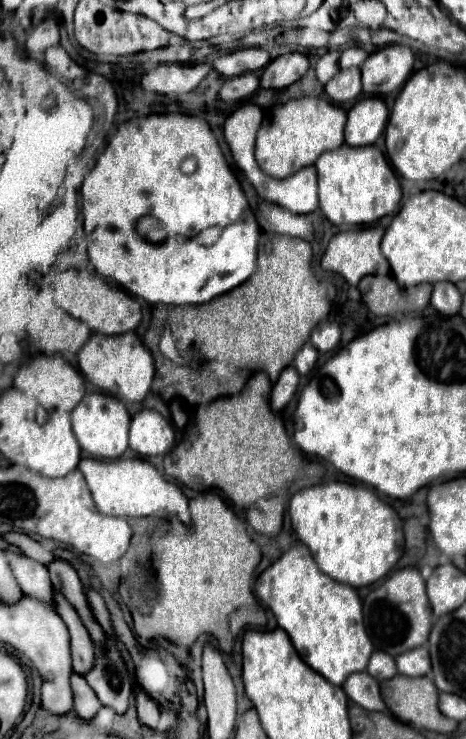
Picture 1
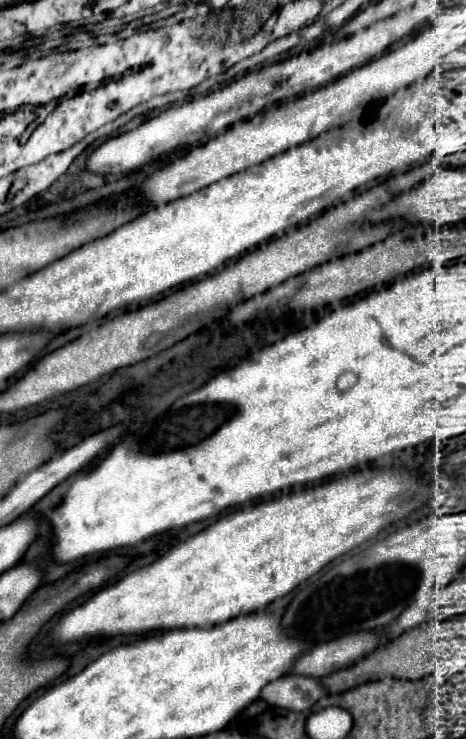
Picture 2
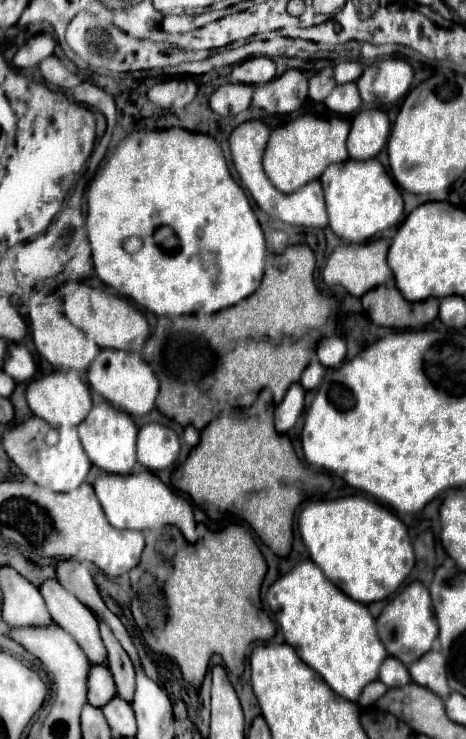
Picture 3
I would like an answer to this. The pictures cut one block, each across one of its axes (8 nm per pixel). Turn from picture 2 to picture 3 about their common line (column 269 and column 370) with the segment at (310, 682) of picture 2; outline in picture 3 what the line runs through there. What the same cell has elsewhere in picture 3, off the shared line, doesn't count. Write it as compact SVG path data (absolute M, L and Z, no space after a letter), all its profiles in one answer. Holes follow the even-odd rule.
M376 680L376 682L372 682L372 684L368 684L368 686L364 688L364 692L362 692L358 704L360 704L360 706L368 706L368 704L376 702L384 692L388 692L388 688L386 688L382 682Z

